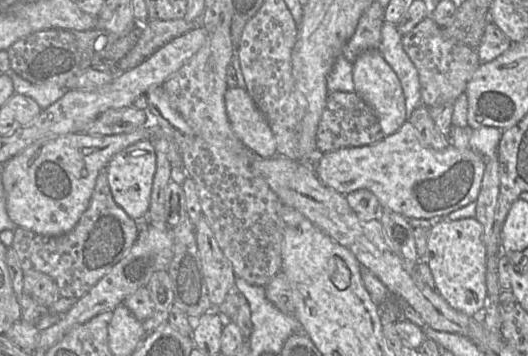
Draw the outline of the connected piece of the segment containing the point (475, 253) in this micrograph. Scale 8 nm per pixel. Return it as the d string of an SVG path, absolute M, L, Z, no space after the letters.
M475 217L433 222L427 252L419 259L426 262L434 288L451 307L469 316L484 307L487 294L487 250L483 242L483 227Z

